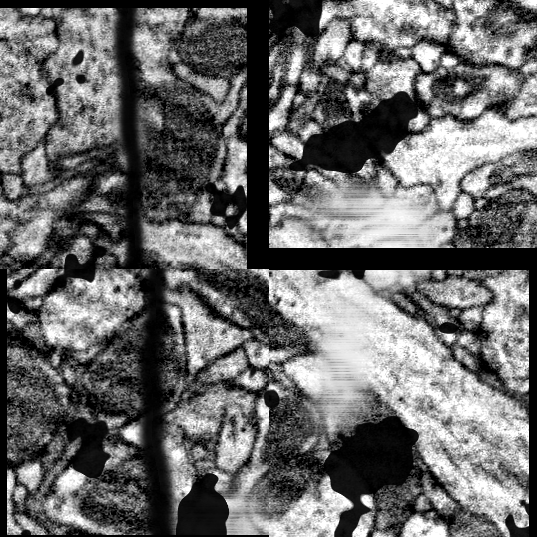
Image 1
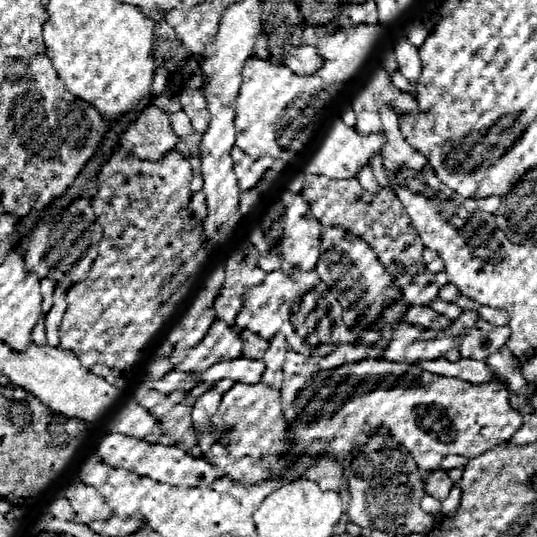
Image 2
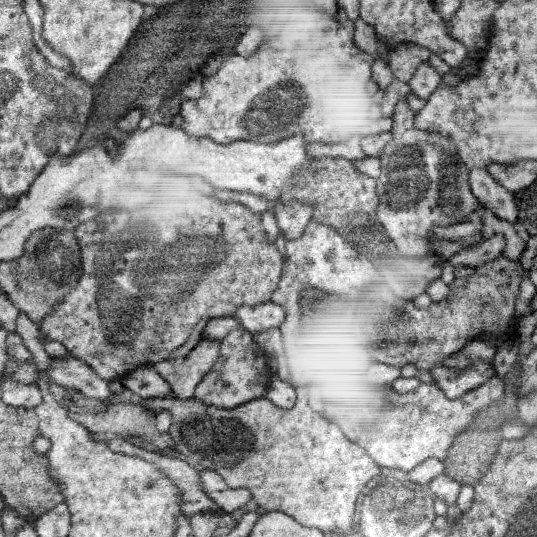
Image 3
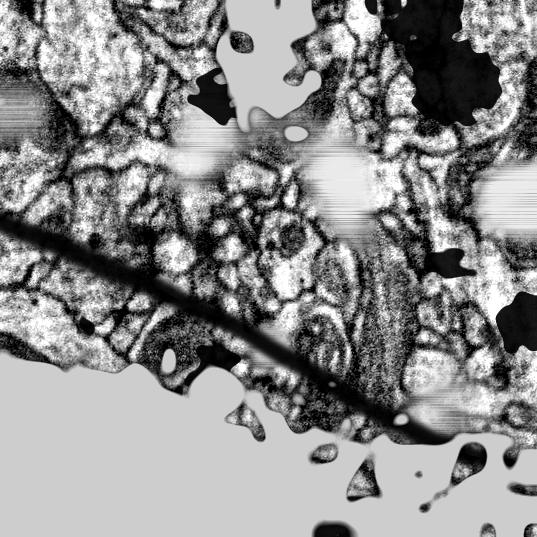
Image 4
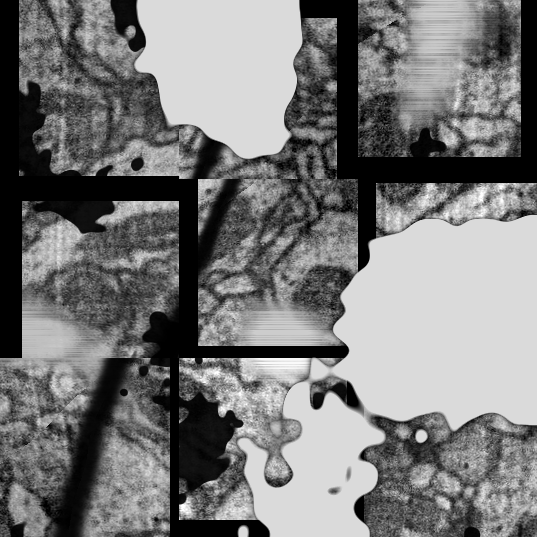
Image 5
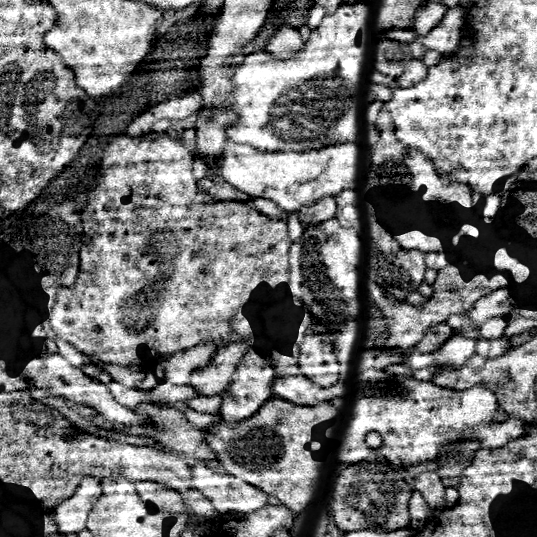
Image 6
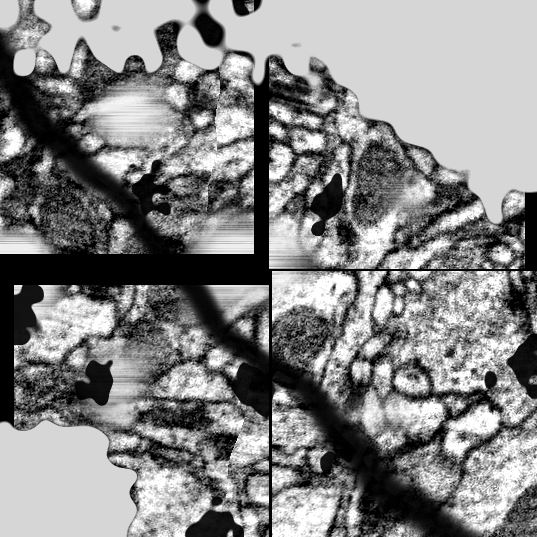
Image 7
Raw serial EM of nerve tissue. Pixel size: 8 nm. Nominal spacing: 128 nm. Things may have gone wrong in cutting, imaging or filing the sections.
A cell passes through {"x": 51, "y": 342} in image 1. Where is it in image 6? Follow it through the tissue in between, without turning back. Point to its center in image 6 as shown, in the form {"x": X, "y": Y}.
{"x": 166, "y": 268}

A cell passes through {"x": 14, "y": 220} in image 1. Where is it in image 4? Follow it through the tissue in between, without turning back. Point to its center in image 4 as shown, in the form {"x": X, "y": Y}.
{"x": 15, "y": 247}

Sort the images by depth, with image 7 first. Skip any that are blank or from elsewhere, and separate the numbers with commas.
7, 5, 3, 6, 2, 4, 1

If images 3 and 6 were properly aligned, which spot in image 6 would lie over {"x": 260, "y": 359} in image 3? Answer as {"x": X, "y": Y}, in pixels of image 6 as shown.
{"x": 275, "y": 362}

